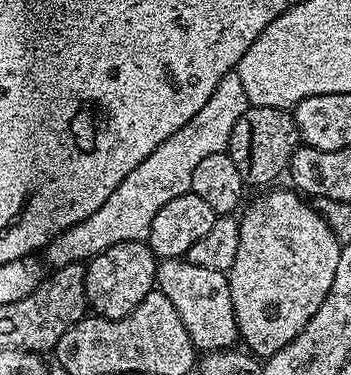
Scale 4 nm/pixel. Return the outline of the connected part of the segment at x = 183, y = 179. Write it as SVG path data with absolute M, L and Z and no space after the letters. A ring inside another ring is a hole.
M236 71L227 72L222 76L205 106L194 114L194 118L166 142L154 150L122 182L118 182L118 190L90 214L90 218L82 218L74 226L70 226L62 234L58 234L43 249L42 256L49 269L65 268L71 264L84 264L98 254L110 250L110 246L118 246L122 242L144 242L150 234L150 222L158 215L158 210L166 206L174 198L191 192L194 170L207 155L227 151L230 132L234 123L250 107L243 89L242 80Z

